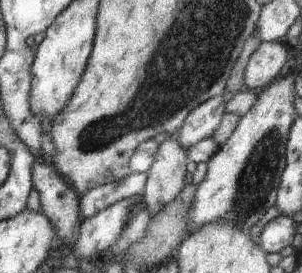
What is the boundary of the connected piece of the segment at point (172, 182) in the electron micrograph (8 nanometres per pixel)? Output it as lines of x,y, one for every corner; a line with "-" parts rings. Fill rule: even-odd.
178,141
159,144
155,161
146,173
146,184
141,195
151,219
183,191
188,155

